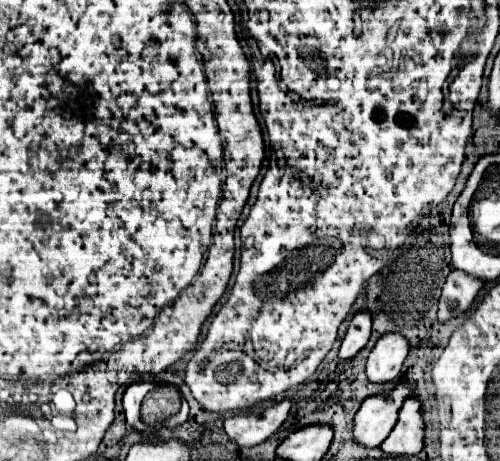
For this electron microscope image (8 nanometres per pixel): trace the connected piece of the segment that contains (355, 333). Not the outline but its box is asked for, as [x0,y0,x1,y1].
[340,309,372,359]

